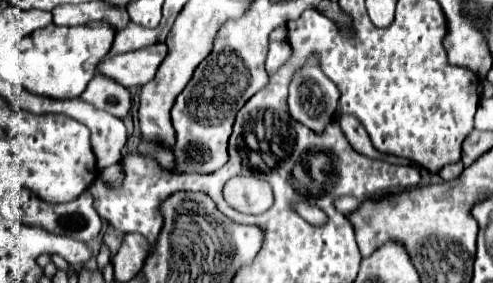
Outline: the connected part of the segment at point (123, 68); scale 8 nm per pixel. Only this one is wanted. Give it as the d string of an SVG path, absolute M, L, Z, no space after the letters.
M154 43L150 47L142 47L100 61L96 73L110 77L124 87L142 87L146 81L154 79L156 69L166 55L168 55L166 43Z

